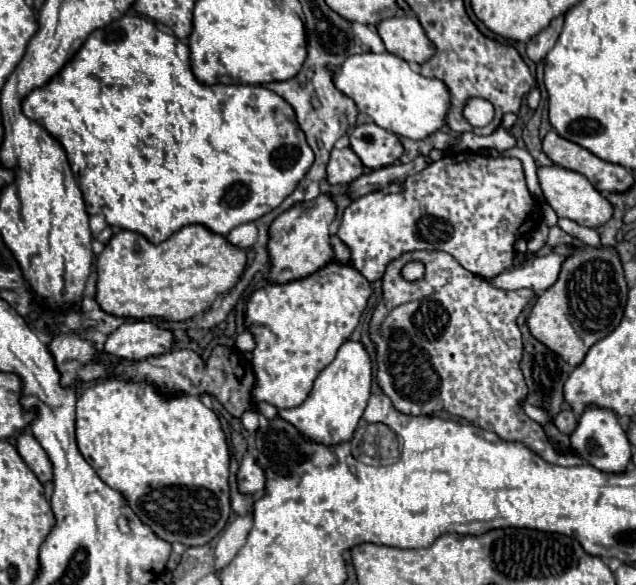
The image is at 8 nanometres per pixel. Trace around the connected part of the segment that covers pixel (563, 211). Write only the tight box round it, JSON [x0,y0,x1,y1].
[538,166,612,228]

